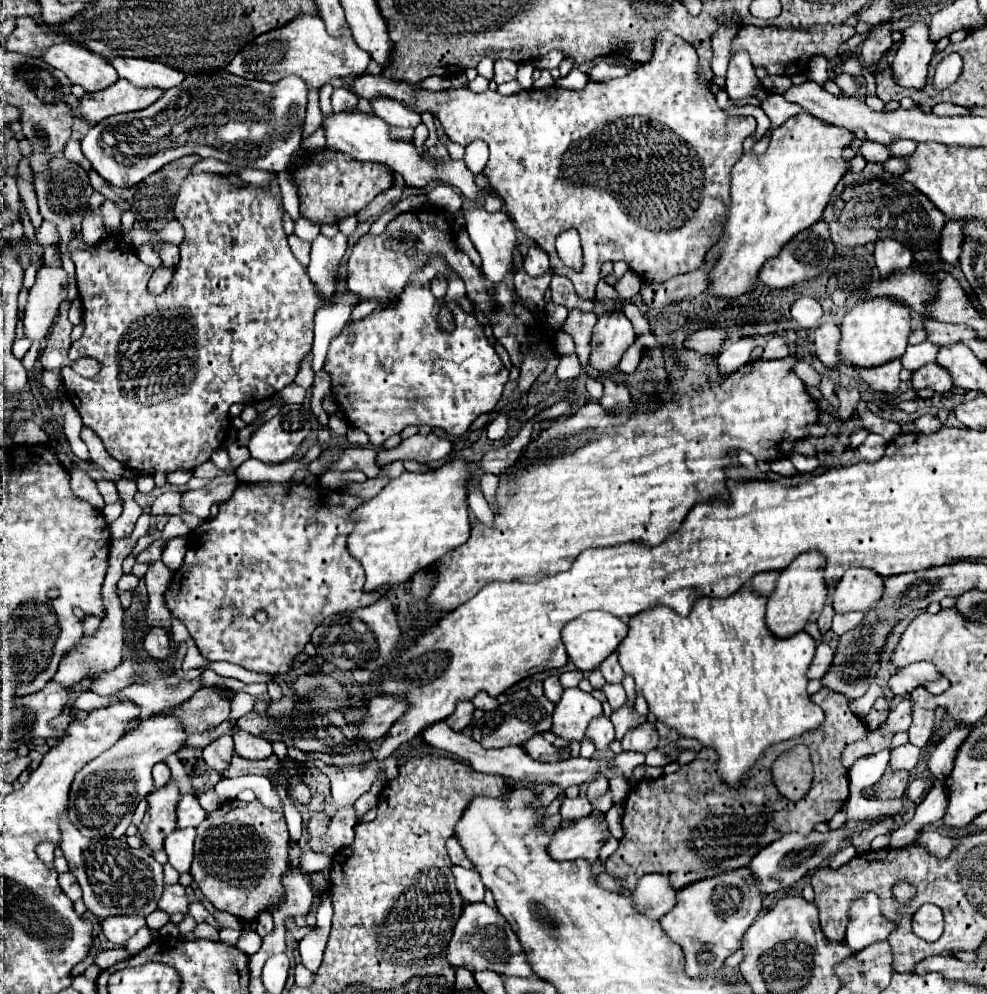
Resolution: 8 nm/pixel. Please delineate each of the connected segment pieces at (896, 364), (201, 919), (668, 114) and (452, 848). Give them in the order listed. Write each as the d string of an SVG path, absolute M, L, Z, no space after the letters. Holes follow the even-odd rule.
M900 359L884 363L880 367L870 367L870 369L858 369L862 381L866 381L874 391L882 391L882 393L894 393L898 391L900 385L900 369L902 363Z
M192 903L192 905L190 905L190 915L192 915L198 923L210 923L210 925L214 925L218 931L222 929L220 923L214 919L214 915L208 913L200 903Z
M660 33L654 41L654 53L652 59L648 63L638 65L630 75L626 77L618 77L618 79L610 79L604 83L596 83L596 81L588 81L584 89L578 91L568 91L568 89L560 89L560 87L548 87L548 89L526 89L522 93L516 95L500 95L498 91L490 91L486 89L484 93L474 93L468 87L462 89L448 89L448 91L426 91L420 85L412 85L406 81L396 81L396 79L388 79L384 75L372 75L372 73L362 73L354 79L350 79L350 87L358 97L364 97L368 101L378 99L378 97L388 97L394 99L398 103L402 103L404 107L412 109L416 113L424 113L430 111L442 125L442 129L446 131L448 139L466 147L476 139L486 141L486 145L490 147L490 159L483 170L483 173L490 181L490 189L502 197L514 225L528 235L530 239L536 241L538 247L542 247L548 257L550 257L550 267L556 275L564 275L574 283L576 293L582 299L594 299L596 297L596 285L600 281L600 265L604 261L626 261L628 267L640 275L646 281L666 281L670 277L676 277L680 273L690 273L696 271L702 263L704 263L704 255L708 253L710 247L716 245L718 237L722 235L722 225L728 217L728 207L730 207L730 169L734 167L734 163L742 157L742 143L748 135L752 135L756 131L756 119L754 117L732 117L726 111L722 111L716 105L714 95L710 93L708 87L702 87L696 81L696 71L698 71L698 55L696 49L686 43L684 39L680 39L674 33ZM568 229L576 229L582 241L582 249L584 249L584 271L576 273L570 267L564 267L564 263L560 261L554 241L560 233L568 231Z
M450 837L450 839L446 841L446 849L448 849L448 857L450 857L452 865L460 865L460 867L464 867L464 869L470 869L470 867L472 867L472 863L466 859L460 843L458 843L454 837Z

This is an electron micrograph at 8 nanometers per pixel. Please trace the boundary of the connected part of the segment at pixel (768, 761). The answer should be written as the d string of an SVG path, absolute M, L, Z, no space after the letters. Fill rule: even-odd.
M820 689L812 695L812 703L822 707L824 723L816 731L766 749L748 771L748 783L744 777L742 783L730 789L716 773L718 753L706 747L692 763L682 765L680 771L636 783L624 803L626 813L622 821L626 839L620 841L618 851L606 861L608 875L620 879L622 887L628 891L634 891L638 879L648 873L662 873L676 889L684 889L698 879L710 879L750 865L750 859L784 833L796 831L808 835L818 823L828 823L848 799L848 771L840 763L840 753L846 745L866 737L868 729L862 719L850 711L848 701L834 691ZM798 743L810 749L814 781L810 791L794 803L778 793L770 781L770 769L766 767L770 767L780 753L786 753Z

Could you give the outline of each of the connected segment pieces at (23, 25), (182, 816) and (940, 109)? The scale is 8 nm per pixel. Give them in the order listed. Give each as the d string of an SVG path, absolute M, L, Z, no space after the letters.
M18 17L16 29L6 43L10 51L30 55L30 57L42 57L42 53L52 45L54 39L32 17Z
M182 795L178 803L178 827L198 827L206 819L206 811L194 795Z
M940 103L932 107L932 113L937 116L969 115L970 110L952 103Z

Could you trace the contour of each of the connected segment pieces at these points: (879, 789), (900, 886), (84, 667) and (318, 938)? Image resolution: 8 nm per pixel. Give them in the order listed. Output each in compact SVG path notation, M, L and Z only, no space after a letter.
M890 767L882 775L882 779L876 783L876 795L880 799L894 799L894 797L904 797L906 787L908 787L910 773L908 771L892 771Z
M901 880L894 885L892 895L894 895L896 903L905 904L912 900L915 895L915 889L907 880Z
M106 573L106 581L102 587L104 589L104 603L106 603L106 619L102 619L100 627L96 629L96 633L92 637L82 637L60 661L60 667L58 667L52 681L62 685L64 689L72 689L82 679L90 679L102 671L112 671L122 663L122 649L124 649L122 615L124 615L124 611L120 607L118 595L116 595L116 583L118 583L118 573Z
M324 893L322 895L322 903L316 909L318 915L318 925L314 931L310 931L302 941L300 941L300 955L302 955L302 963L308 971L316 971L322 963L322 953L330 935L330 921L332 921L332 903L330 903L330 895Z

